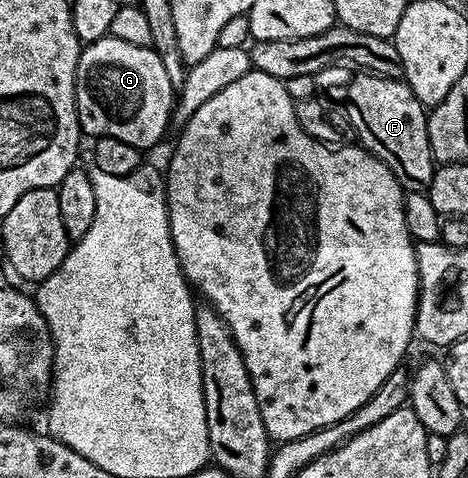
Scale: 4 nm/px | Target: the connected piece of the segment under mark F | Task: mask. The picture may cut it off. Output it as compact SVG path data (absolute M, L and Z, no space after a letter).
M329 66L315 77L315 90L331 104L345 110L355 131L355 140L389 170L407 190L426 190L437 167L427 129L428 109L402 79L390 80L353 68Z

